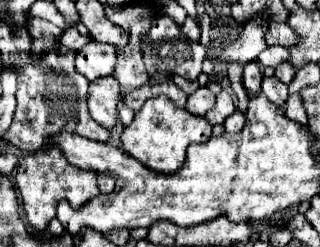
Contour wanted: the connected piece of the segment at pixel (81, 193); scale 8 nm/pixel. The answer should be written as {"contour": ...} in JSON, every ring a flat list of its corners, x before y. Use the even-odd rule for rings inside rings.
{"contour":[[56,146,40,148,40,150,24,156,22,162,18,164,18,170,16,170,16,184,22,194,26,218,38,230,44,230,46,224,56,216,56,206,62,198,66,198,72,206,82,206,84,202,88,202,90,198,100,194,98,174,72,166,66,160,64,152]]}

